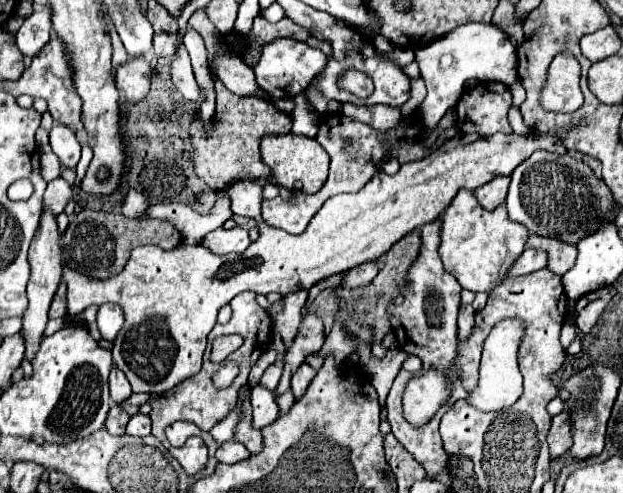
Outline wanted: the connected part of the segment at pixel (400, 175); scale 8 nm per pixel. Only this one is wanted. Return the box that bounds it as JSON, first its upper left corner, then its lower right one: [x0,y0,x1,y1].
[65,130,567,394]

